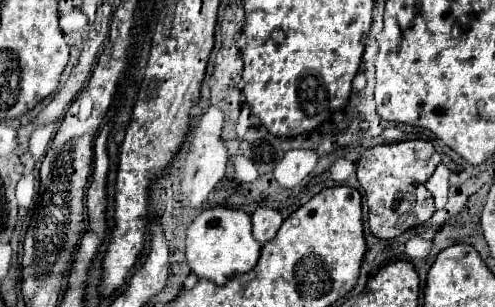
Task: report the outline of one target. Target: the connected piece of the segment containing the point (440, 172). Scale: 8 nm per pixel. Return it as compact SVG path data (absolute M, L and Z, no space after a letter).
M438 165L438 169L434 171L434 175L430 177L430 181L426 183L426 187L432 191L434 199L436 199L436 207L444 207L446 197L448 197L448 177L450 171L444 165Z

